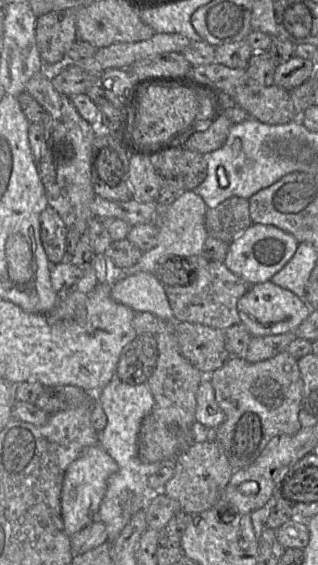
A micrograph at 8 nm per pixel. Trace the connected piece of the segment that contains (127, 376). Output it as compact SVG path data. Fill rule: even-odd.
M138 334L122 350L116 375L129 385L145 383L156 368L158 355L155 335Z

